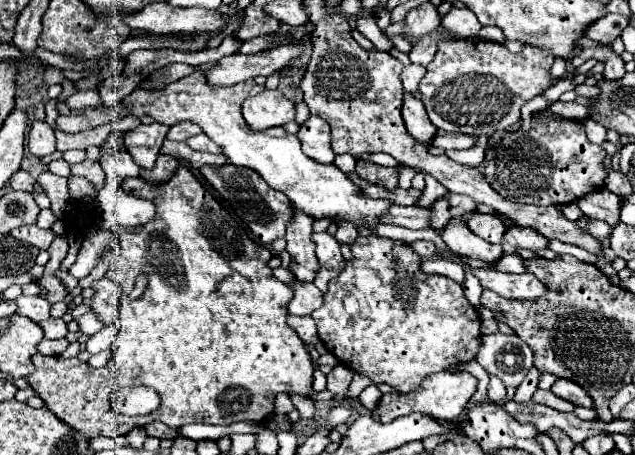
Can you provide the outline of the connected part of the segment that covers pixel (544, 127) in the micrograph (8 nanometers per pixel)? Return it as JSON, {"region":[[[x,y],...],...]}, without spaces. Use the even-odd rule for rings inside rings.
{"region":[[[532,117],[532,127],[526,133],[512,133],[496,141],[486,159],[478,167],[488,183],[504,197],[516,203],[534,205],[568,205],[584,193],[604,187],[606,151],[588,141],[584,125],[574,119],[540,121]]]}

